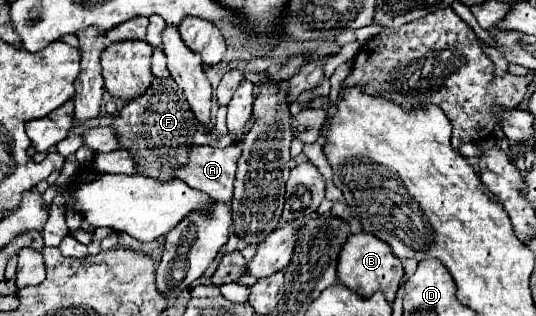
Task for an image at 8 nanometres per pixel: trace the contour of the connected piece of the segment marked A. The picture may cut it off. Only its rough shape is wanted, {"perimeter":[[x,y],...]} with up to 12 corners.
{"perimeter":[[192,145],[174,171],[198,191],[230,203],[238,145]]}

